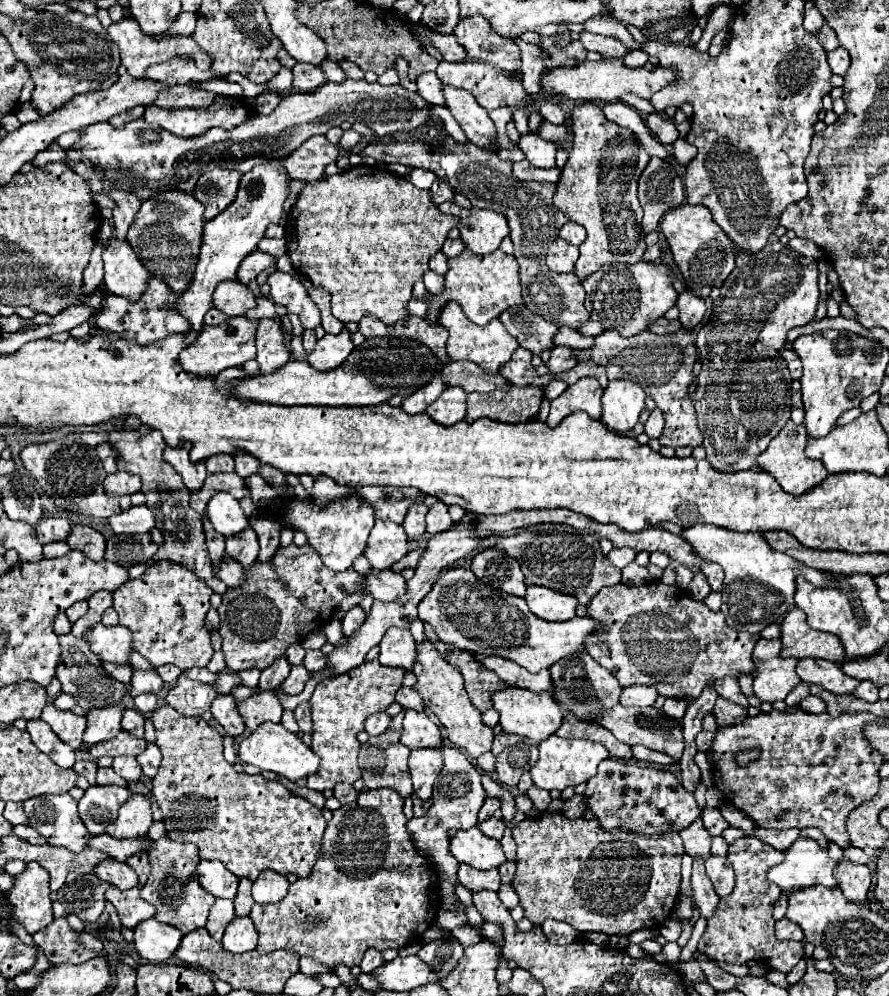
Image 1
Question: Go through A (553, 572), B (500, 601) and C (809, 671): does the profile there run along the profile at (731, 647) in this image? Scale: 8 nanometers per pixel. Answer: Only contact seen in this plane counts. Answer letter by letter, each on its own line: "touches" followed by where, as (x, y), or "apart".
A: touches (601, 589)
B: touches (591, 633)
C: apart

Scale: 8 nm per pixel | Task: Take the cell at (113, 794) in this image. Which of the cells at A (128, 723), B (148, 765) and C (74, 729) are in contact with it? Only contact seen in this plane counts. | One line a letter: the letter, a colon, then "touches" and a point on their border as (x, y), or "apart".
A: apart
B: apart
C: apart

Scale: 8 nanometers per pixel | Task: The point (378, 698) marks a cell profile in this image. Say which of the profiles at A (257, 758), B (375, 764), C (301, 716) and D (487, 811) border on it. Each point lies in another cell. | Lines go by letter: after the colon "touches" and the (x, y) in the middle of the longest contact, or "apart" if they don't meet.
A: touches (319, 761)
B: touches (357, 761)
C: touches (311, 715)
D: apart

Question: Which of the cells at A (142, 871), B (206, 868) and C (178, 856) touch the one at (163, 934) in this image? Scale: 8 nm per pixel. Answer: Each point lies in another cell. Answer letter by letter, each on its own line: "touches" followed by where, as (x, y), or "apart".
A: apart
B: apart
C: touches (169, 924)

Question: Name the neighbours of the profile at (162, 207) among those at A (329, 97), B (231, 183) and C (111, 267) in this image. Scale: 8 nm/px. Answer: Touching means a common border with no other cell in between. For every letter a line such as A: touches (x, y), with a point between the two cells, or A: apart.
A: touches (167, 190)
B: touches (202, 205)
C: touches (138, 257)

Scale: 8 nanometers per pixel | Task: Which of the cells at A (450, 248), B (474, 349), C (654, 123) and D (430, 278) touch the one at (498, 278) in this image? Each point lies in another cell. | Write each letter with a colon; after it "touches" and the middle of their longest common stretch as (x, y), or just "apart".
A: touches (458, 254)
B: touches (464, 313)
C: apart
D: touches (441, 289)

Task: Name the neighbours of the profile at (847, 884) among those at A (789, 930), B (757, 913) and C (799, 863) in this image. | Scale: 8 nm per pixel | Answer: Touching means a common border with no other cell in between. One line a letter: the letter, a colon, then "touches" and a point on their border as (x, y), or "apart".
A: apart
B: apart
C: touches (834, 874)

